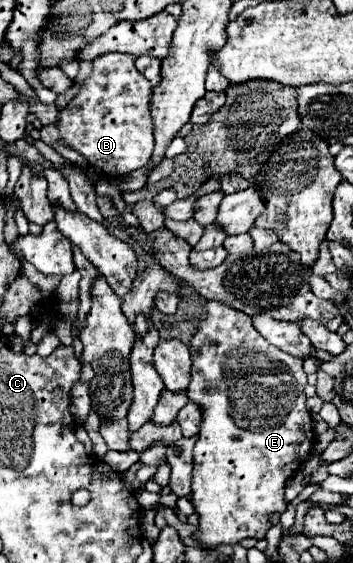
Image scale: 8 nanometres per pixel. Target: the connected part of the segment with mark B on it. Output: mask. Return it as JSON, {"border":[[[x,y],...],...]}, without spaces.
{"border":[[[118,52],[96,58],[92,62],[92,74],[84,80],[70,104],[58,114],[58,122],[40,130],[42,142],[54,144],[62,140],[108,178],[122,178],[146,166],[154,152],[154,124],[150,122],[152,84],[138,74],[134,60],[134,56]]]}

